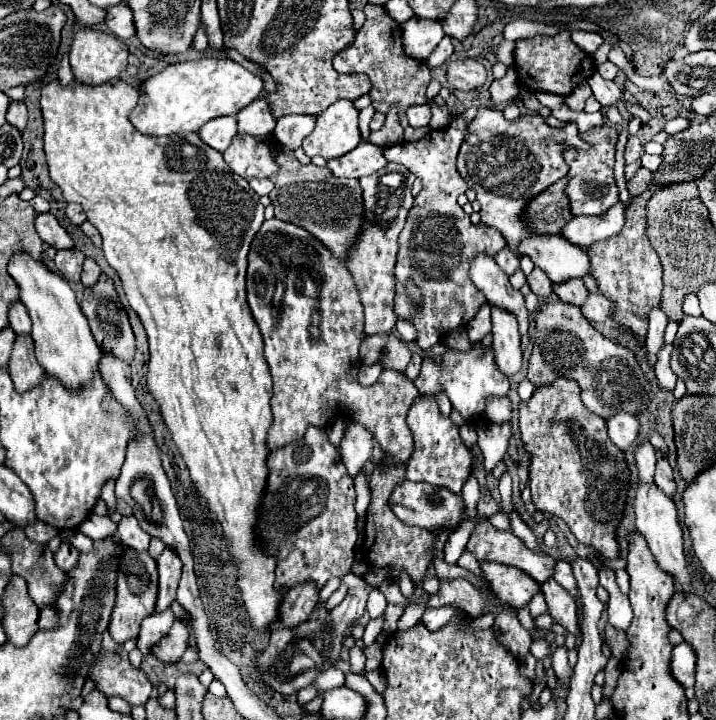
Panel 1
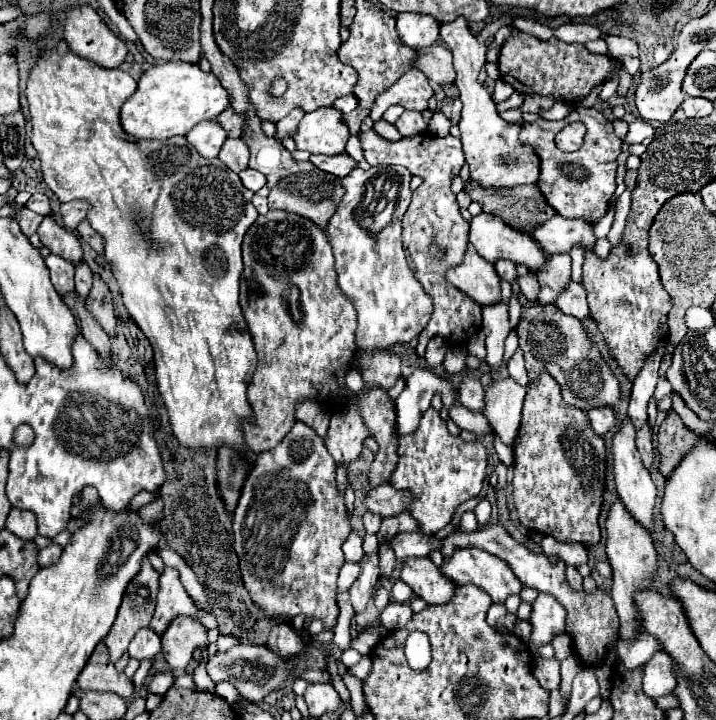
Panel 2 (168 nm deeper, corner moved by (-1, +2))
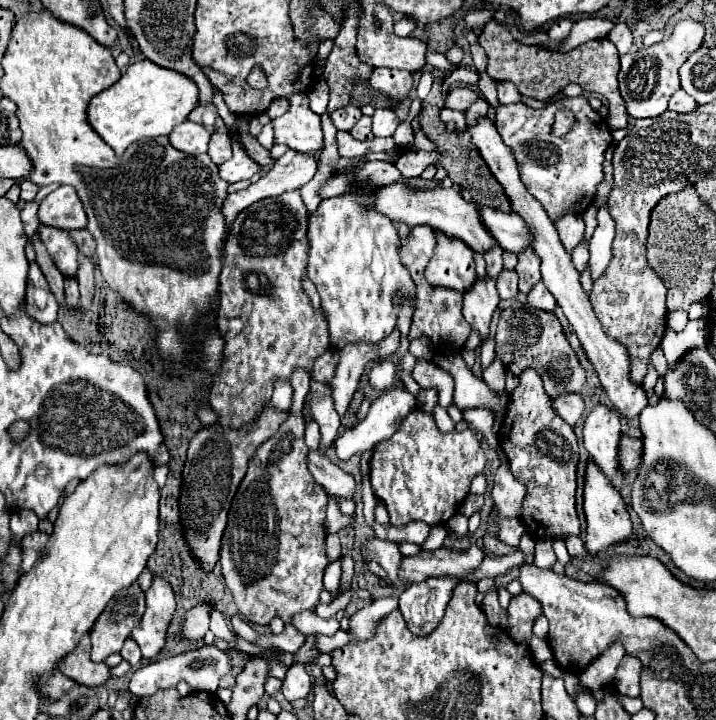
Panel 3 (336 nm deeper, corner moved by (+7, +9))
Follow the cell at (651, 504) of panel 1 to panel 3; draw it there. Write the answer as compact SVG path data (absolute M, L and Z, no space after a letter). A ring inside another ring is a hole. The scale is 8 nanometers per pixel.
M604 404L596 406L584 422L584 446L608 480L624 480L626 476L620 466L620 438L622 424L618 410Z

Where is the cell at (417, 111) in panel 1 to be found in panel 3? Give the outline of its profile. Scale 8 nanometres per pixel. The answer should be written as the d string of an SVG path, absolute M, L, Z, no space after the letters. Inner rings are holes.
M378 108L372 120L374 120L372 124L374 136L392 136L400 126L400 120L392 108Z

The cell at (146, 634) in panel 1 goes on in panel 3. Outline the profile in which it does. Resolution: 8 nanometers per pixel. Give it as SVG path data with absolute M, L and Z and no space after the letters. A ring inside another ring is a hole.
M128 638L128 640L124 642L124 648L120 650L120 654L122 654L122 658L128 660L132 666L136 666L136 664L142 660L140 648L138 648L138 644L136 644L132 638Z

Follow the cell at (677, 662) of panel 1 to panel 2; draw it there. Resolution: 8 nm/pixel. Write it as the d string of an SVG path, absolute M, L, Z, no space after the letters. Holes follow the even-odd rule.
M664 651L652 655L652 659L644 665L642 671L642 691L656 699L660 695L670 695L676 687L676 679L672 673L672 659Z

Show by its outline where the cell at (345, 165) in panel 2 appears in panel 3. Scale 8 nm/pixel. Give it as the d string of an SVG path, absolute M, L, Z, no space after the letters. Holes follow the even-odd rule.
M288 150L274 164L274 168L268 174L264 174L258 182L250 184L246 190L240 190L240 192L234 192L228 196L228 200L222 208L226 212L228 228L230 228L232 220L236 218L236 214L242 212L244 208L248 208L250 204L254 204L256 200L278 196L288 190L300 190L306 182L310 182L314 178L316 172L318 172L318 160L312 154Z

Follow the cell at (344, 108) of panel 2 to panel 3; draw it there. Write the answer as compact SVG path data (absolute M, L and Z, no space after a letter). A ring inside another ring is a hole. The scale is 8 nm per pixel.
M316 80L314 88L310 88L308 92L308 98L310 98L310 108L314 108L316 114L324 114L328 108L328 98L330 98L328 84L324 80Z

